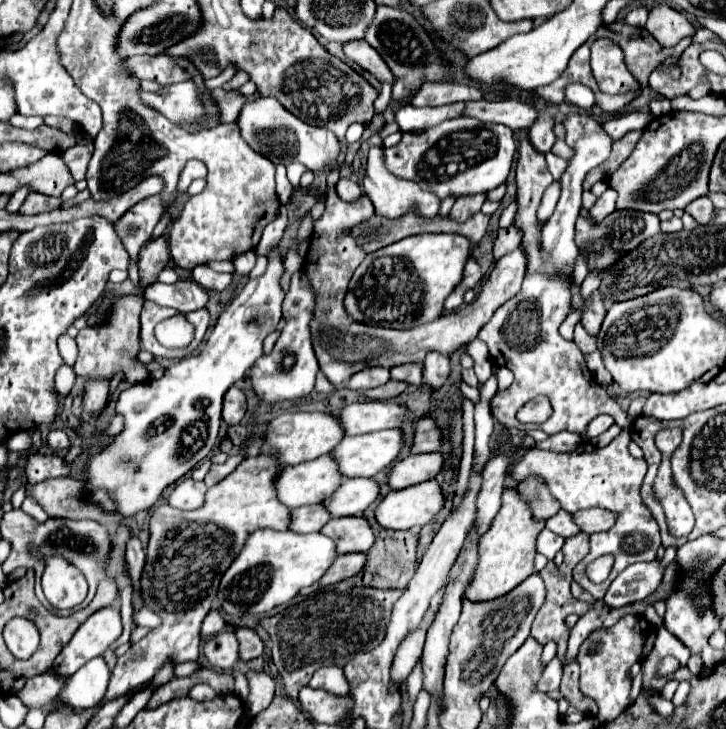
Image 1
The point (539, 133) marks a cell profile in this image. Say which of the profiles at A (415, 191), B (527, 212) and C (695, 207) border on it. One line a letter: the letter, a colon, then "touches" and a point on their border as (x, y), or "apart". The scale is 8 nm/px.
A: apart
B: touches (533, 145)
C: apart

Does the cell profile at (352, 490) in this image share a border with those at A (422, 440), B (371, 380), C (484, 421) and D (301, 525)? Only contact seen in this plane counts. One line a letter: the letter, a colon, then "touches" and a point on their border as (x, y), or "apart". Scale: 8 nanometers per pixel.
A: apart
B: apart
C: apart
D: touches (326, 510)

